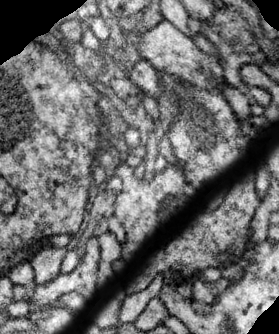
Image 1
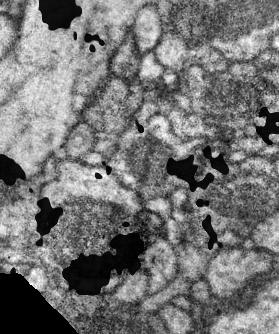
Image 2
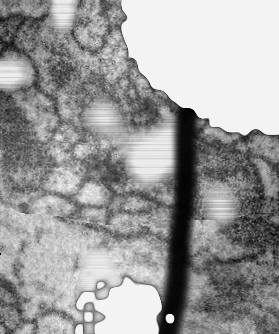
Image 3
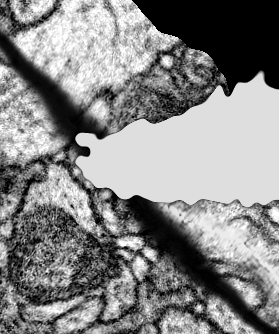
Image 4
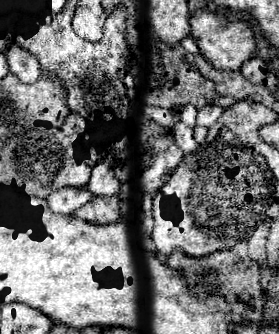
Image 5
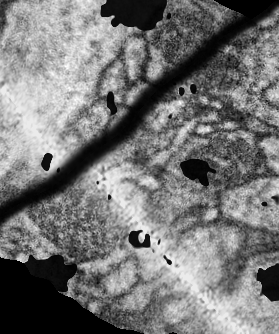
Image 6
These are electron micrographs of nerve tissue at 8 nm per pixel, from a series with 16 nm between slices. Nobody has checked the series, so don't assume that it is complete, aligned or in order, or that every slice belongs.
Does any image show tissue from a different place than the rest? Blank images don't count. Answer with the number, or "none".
1

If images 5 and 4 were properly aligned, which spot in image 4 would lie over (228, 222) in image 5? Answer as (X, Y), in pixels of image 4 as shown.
(35, 232)

